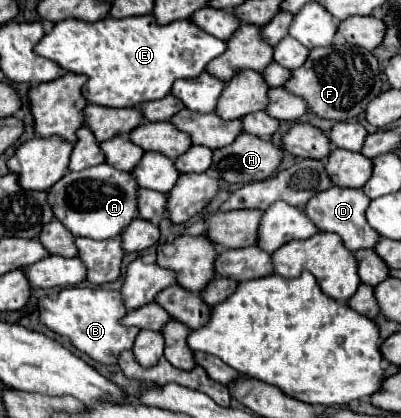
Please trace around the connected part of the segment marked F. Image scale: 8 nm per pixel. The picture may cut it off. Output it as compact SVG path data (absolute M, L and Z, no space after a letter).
M319 47L311 49L309 59L303 67L295 69L291 79L285 83L285 89L303 97L313 113L323 119L349 121L365 111L365 107L383 91L385 73L377 57L361 47Z

